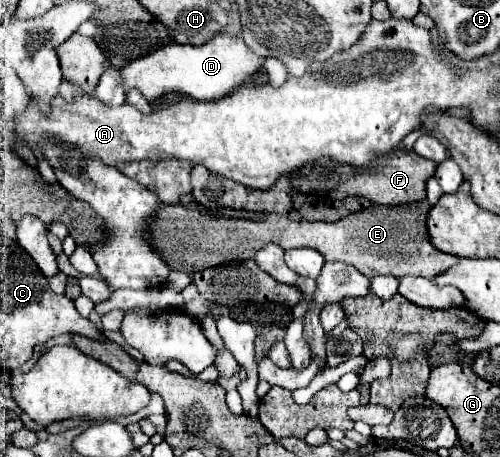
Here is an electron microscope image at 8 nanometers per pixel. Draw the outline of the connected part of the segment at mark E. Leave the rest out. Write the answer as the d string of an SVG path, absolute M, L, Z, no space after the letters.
M420 200L420 202L404 204L404 206L378 206L378 204L372 204L366 210L350 214L350 216L338 220L338 222L326 224L326 222L306 222L306 220L292 222L286 216L280 216L280 214L268 214L264 220L212 216L212 214L200 214L198 210L184 208L180 204L168 204L168 206L162 206L152 216L152 222L148 226L148 242L152 242L156 252L164 258L164 262L168 262L168 266L172 266L172 270L180 270L180 272L188 272L188 274L194 274L194 272L200 272L204 268L212 268L212 266L218 266L218 264L224 264L224 262L252 258L256 254L256 250L260 250L262 246L274 242L274 244L282 246L284 250L290 250L290 248L314 248L328 262L340 260L340 262L352 264L368 278L374 278L378 274L396 276L396 278L402 278L402 276L434 278L436 274L446 272L454 262L458 262L458 258L452 256L452 254L444 254L444 252L436 250L430 244L428 232L426 232L428 210L430 210L428 200Z

